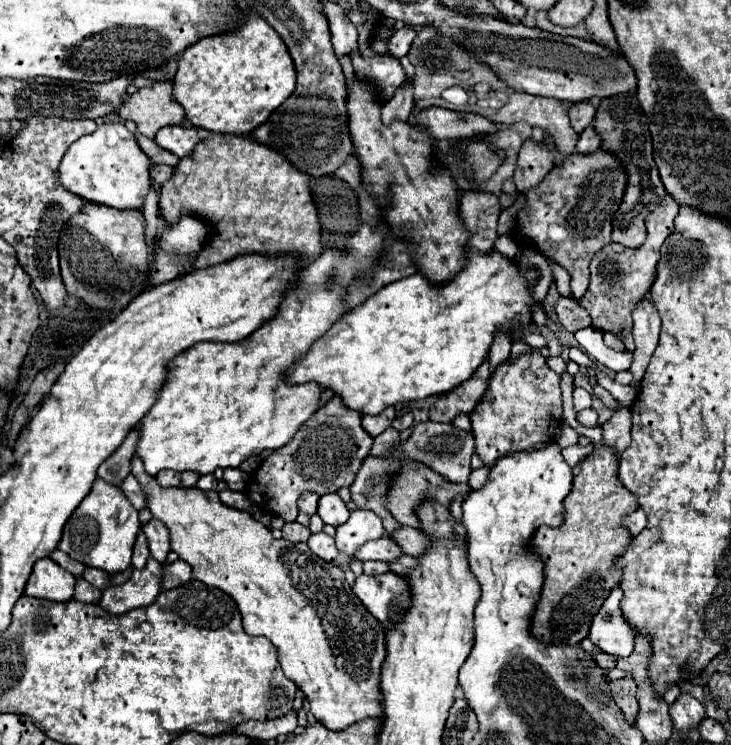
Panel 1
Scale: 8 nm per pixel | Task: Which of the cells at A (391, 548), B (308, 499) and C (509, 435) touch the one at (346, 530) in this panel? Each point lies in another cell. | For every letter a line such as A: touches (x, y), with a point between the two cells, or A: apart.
A: touches (367, 542)
B: apart
C: apart

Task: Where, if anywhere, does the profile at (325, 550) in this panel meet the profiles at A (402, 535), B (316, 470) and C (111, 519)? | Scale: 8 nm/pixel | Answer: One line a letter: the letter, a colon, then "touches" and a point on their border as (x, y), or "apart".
A: apart
B: apart
C: apart

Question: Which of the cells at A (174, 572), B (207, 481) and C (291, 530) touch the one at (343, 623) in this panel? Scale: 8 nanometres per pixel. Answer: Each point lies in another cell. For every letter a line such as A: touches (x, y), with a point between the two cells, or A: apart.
A: touches (188, 565)
B: touches (206, 491)
C: touches (292, 542)

